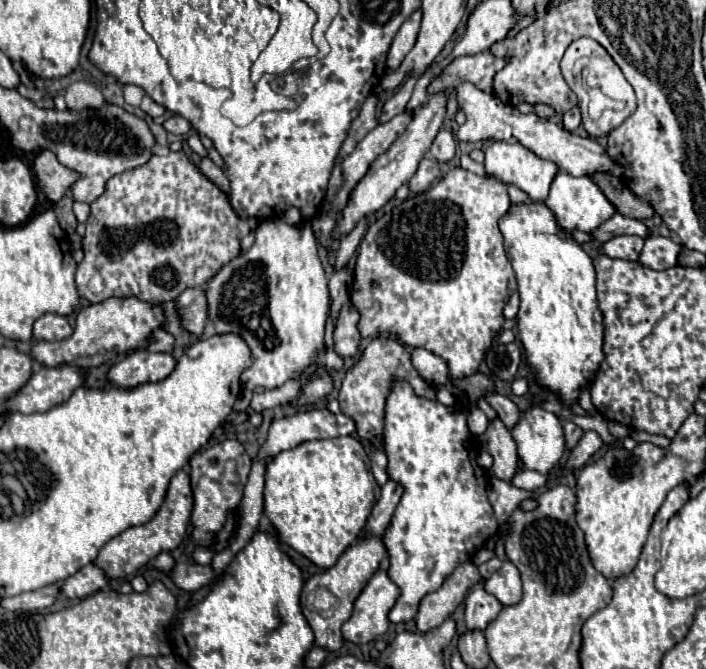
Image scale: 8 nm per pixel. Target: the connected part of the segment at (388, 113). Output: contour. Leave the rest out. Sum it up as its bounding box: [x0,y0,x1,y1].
[379,76,417,124]

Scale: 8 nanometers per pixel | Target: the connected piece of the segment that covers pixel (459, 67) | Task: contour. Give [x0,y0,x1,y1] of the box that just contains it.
[427,52,505,92]

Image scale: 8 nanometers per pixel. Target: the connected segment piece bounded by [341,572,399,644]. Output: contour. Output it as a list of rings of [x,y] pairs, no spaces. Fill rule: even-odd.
[[[377,572],[377,574],[373,574],[373,576],[367,580],[365,588],[361,590],[361,594],[357,596],[357,600],[355,600],[355,604],[353,604],[353,614],[351,614],[351,618],[349,618],[349,620],[343,624],[343,628],[341,628],[343,638],[349,640],[349,642],[353,642],[353,644],[367,644],[367,642],[375,640],[377,636],[385,634],[387,628],[389,628],[389,618],[387,618],[387,614],[389,614],[389,610],[393,608],[393,604],[397,602],[397,598],[399,598],[399,588],[389,580],[387,572]]]

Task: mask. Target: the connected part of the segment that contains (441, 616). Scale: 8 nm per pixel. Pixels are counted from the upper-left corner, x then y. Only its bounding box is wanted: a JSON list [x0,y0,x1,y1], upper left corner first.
[415,562,481,632]

